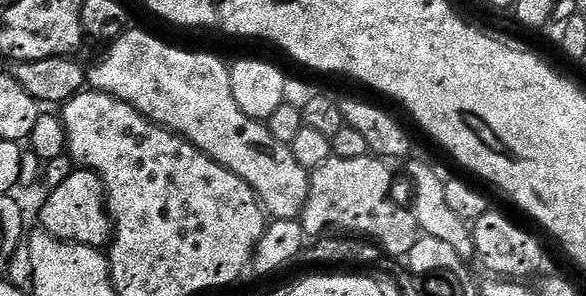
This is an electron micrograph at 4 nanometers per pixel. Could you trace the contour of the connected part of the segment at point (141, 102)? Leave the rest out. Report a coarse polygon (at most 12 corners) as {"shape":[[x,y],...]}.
{"shape":[[134,26],[87,84],[299,220],[308,169],[233,98],[228,61]]}

